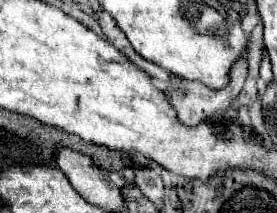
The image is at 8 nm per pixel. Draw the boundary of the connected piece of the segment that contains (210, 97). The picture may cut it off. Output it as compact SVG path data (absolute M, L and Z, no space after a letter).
M246 62L234 66L232 84L228 84L224 90L208 90L198 82L174 78L172 86L166 92L168 98L172 100L172 106L176 106L178 118L186 126L196 126L196 122L202 122L204 118L212 118L216 112L228 108L242 90L242 84L246 80L246 70L248 70Z

